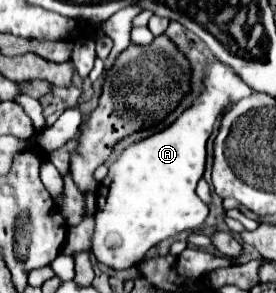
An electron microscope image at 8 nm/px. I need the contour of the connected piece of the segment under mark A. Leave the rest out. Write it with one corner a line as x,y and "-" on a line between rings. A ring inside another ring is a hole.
208,61
204,83
204,93
172,127
130,145
108,165
110,171
98,187
98,211
94,215
96,233
92,251
98,263
114,271
130,269
162,239
174,237
184,229
198,229
204,223
208,205
196,195
196,183
202,179
206,167
206,141
218,113
252,93
228,65
218,61

